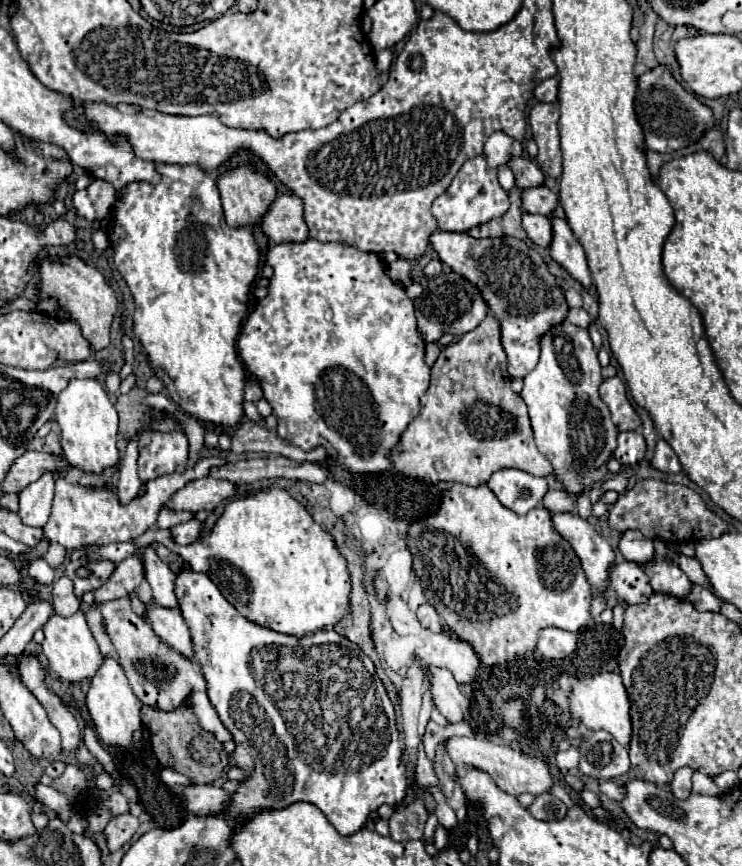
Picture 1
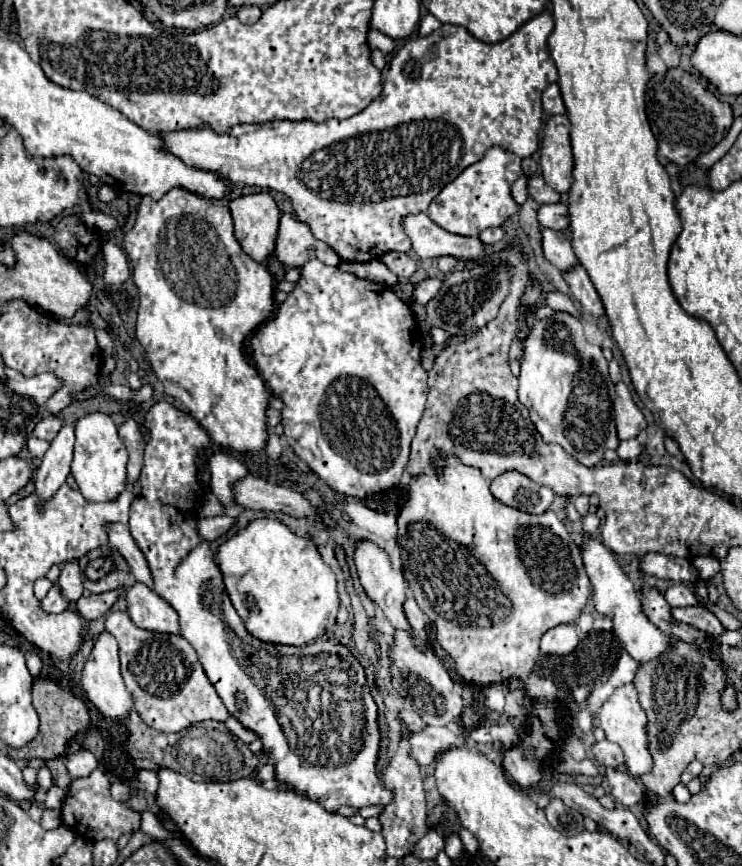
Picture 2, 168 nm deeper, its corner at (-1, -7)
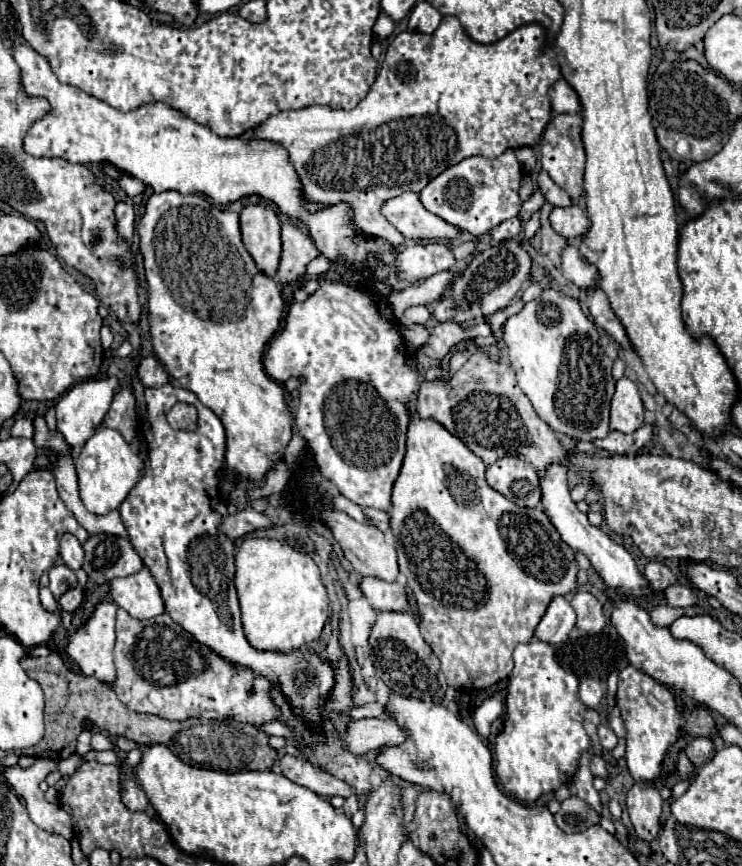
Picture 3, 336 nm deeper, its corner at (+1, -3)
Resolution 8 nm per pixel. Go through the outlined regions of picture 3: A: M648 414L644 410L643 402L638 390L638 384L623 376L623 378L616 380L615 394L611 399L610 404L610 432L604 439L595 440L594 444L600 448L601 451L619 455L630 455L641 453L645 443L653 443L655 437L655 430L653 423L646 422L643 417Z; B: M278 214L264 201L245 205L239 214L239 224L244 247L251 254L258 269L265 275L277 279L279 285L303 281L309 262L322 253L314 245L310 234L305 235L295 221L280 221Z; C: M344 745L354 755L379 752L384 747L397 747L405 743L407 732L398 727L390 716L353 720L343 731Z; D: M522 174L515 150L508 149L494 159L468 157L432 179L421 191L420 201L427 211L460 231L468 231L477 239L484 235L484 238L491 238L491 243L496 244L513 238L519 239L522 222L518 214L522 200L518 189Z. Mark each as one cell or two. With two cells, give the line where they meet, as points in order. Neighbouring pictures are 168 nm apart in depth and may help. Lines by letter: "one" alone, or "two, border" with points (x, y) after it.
A: two, border (645, 421), (639, 428), (628, 433), (610, 430)
B: two, border (282, 221), (279, 236), (281, 251), (275, 273), (276, 276)
C: one
D: two, border (517, 216), (511, 216), (502, 220), (487, 236)

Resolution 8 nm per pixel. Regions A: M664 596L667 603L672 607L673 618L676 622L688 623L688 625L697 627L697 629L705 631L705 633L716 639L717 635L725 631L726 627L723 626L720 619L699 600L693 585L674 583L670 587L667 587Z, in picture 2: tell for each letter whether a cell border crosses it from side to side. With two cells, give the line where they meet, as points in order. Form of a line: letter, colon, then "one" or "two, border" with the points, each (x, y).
A: two, border (700, 602), (692, 603), (689, 606), (675, 606), (672, 608)

